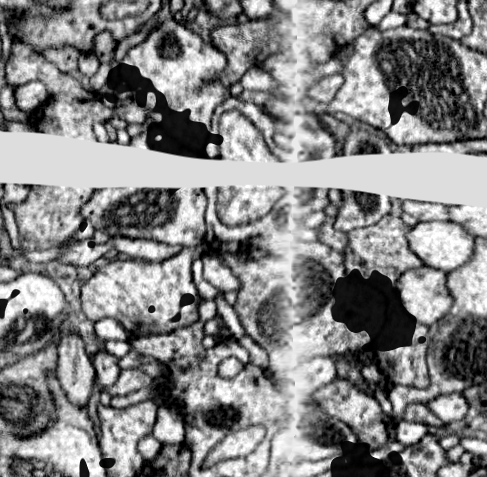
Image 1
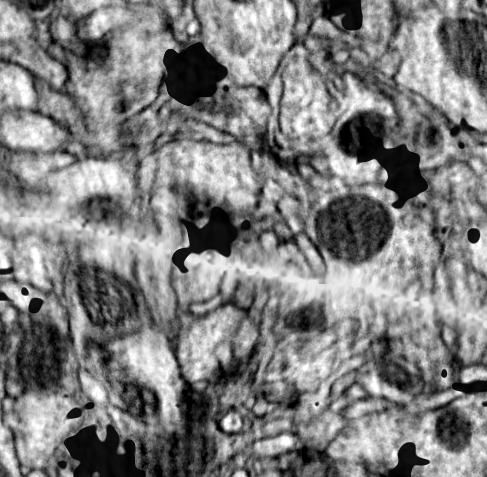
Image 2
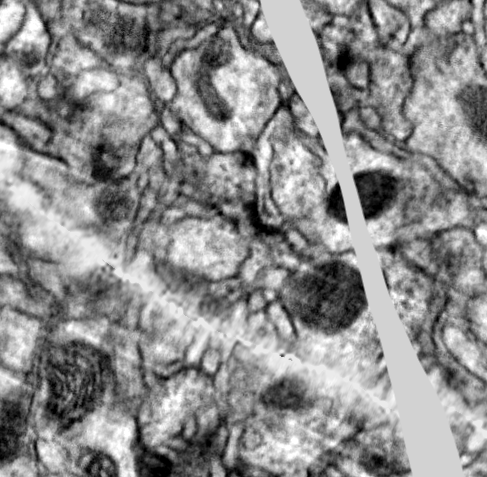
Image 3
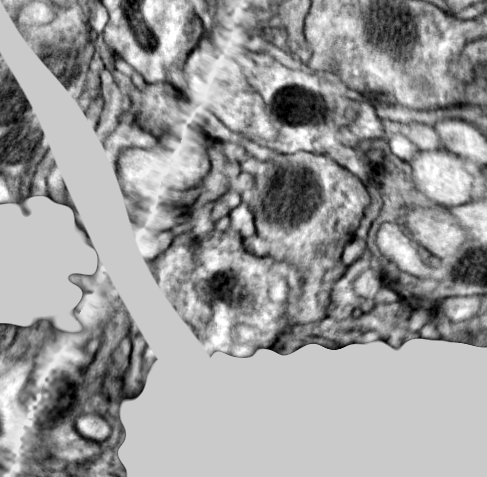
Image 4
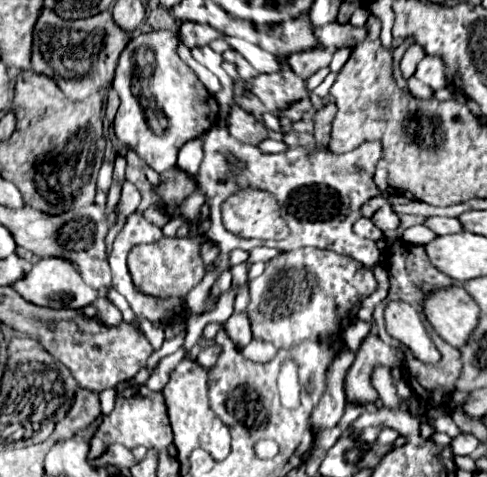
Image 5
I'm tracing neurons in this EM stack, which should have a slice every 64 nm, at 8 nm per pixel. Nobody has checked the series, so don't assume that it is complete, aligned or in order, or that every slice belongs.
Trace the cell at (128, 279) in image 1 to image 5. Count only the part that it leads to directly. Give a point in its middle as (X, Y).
(169, 267)

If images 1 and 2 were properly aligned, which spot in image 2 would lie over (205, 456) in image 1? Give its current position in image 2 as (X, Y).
(274, 358)

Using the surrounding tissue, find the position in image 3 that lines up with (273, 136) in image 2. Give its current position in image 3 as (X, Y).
(263, 202)

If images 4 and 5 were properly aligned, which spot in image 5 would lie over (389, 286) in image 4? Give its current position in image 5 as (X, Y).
(399, 377)

